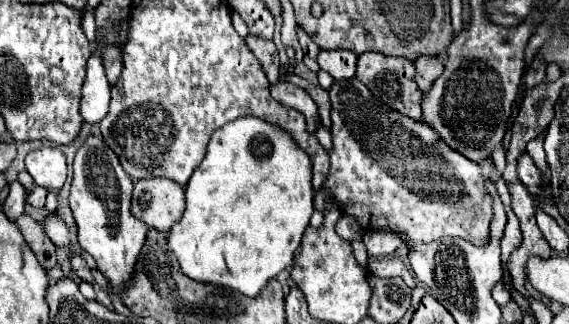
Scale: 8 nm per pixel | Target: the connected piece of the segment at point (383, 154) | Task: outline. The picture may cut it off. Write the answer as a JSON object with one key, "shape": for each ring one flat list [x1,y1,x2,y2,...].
{"shape":[[357,78,347,80,347,82,335,82,331,92,329,92,329,98,331,98,331,104,333,104,333,110,331,110,333,150,329,152,329,156,331,156,331,170,329,170,329,176,327,176,327,184,323,186,323,192,315,192,315,208,317,210,323,210,325,194,331,192,335,196,337,206,345,214,357,218,357,222,361,224,363,230,391,230,391,232,399,234,403,238,403,242,431,242,431,240,439,240,439,238,465,238,471,244,479,244,479,246,489,244,489,222,491,222,493,210,491,210,491,198,489,198,489,194,485,190,485,180,481,176,481,168,479,168,477,162,471,162,463,154,459,154,453,148,449,148,429,124,411,120,409,116,403,116,403,114,387,108,385,104,379,104,379,100,375,100,371,96,371,92,365,88,365,84,361,84]]}

